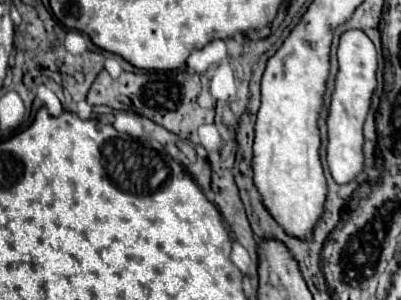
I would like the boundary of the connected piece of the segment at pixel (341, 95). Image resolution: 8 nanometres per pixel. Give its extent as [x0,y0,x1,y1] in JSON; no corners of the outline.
[326,30,378,184]

